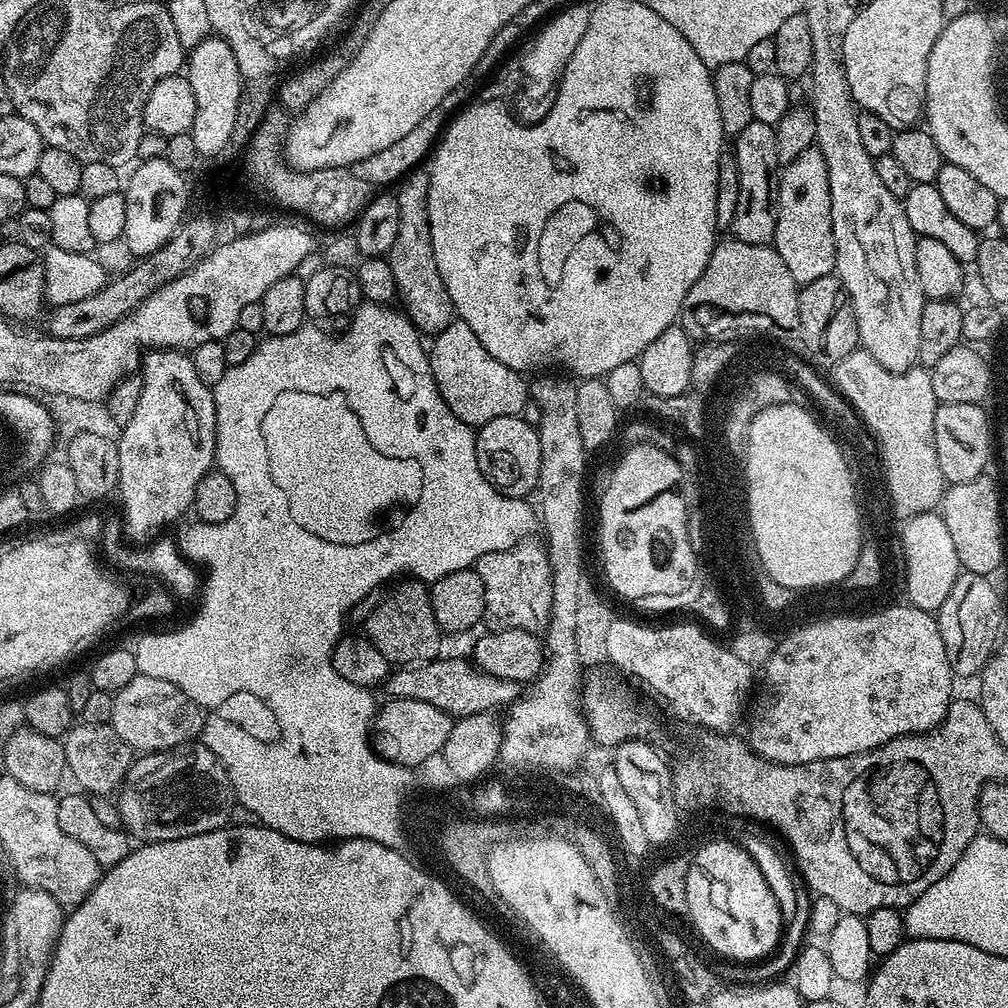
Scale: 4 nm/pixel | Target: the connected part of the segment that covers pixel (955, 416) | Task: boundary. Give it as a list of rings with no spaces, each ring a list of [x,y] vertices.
[[[950,402],[941,404],[936,409],[936,425],[934,426],[934,442],[938,450],[938,466],[942,466],[942,474],[948,484],[970,482],[974,478],[985,475],[988,459],[994,456],[994,428],[988,425],[985,409],[978,404],[966,402]]]

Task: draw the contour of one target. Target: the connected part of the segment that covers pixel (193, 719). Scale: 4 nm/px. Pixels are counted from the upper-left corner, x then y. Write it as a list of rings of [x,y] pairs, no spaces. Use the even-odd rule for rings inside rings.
[[[137,675],[122,690],[113,695],[113,716],[111,725],[137,753],[169,752],[195,741],[200,727],[205,727],[206,720],[202,709],[192,701],[178,686],[162,682],[158,678]]]

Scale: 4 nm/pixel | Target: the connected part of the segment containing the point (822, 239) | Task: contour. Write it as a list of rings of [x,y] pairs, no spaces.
[[[813,146],[805,150],[800,156],[794,158],[788,164],[783,165],[782,171],[778,176],[778,195],[775,197],[776,205],[776,229],[772,244],[776,253],[786,262],[786,270],[797,282],[803,286],[814,282],[814,278],[833,275],[836,266],[835,238],[831,226],[831,194],[830,182],[827,176],[827,164],[823,154],[818,147]]]

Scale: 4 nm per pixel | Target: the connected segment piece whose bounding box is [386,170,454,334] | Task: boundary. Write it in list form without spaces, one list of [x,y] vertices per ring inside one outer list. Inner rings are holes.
[[[427,171],[409,172],[399,181],[394,195],[398,202],[398,234],[394,238],[394,246],[390,246],[386,259],[394,274],[398,300],[399,303],[404,303],[402,311],[412,321],[417,332],[435,334],[446,330],[446,326],[452,323],[454,309],[450,294],[434,262],[434,246],[430,238],[430,218],[428,217]]]

